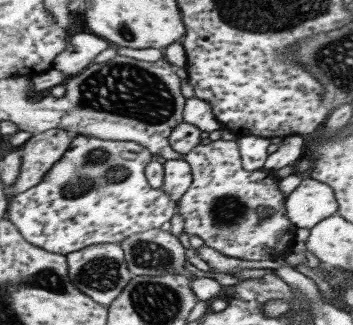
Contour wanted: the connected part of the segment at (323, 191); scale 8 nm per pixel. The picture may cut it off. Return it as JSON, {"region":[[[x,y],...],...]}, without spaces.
{"region":[[[304,175],[295,190],[284,197],[284,210],[290,225],[310,229],[332,216],[337,204],[329,186]]]}

